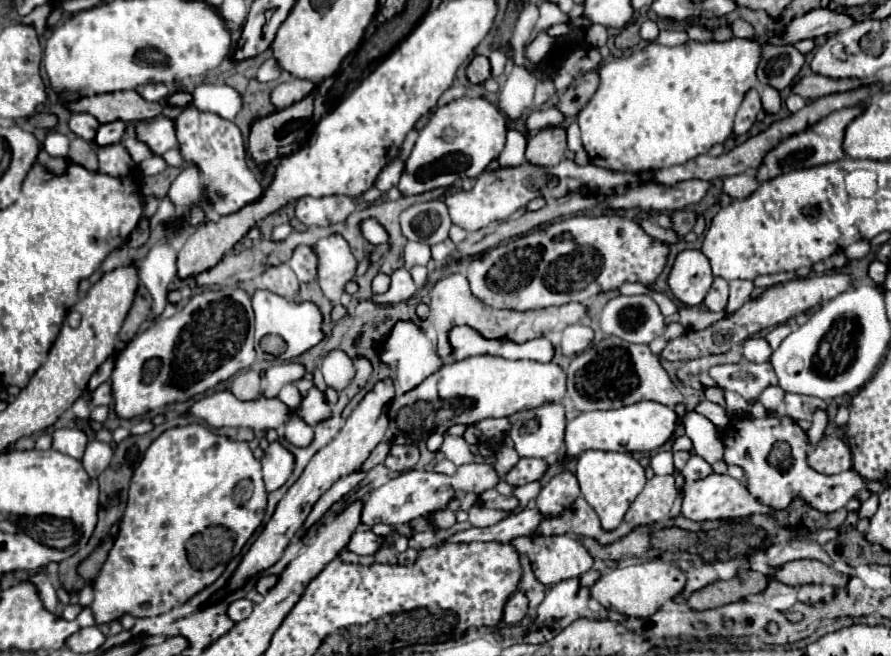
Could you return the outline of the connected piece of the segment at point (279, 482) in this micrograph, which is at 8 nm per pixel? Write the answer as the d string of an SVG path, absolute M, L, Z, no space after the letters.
M280 441L270 443L270 447L266 449L262 457L262 473L264 473L266 491L276 491L288 481L294 469L294 461L296 461L294 455Z

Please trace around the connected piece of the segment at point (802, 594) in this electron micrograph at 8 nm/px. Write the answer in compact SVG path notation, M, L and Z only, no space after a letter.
M822 585L798 587L798 599L804 601L804 603L820 603L822 601Z

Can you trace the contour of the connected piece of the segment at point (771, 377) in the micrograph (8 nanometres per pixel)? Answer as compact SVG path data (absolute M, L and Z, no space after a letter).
M768 357L768 361L764 361L764 362L769 362L769 363L750 363L750 361L746 361L746 359L742 359L742 361L740 361L740 363L734 363L734 365L716 365L716 367L712 367L712 369L710 369L710 371L708 371L708 375L710 375L710 377L712 377L712 379L714 379L714 381L716 381L716 385L718 385L718 387L720 387L720 389L724 389L724 391L734 391L734 393L738 393L738 395L742 395L742 397L744 397L744 399L746 399L746 401L754 401L754 399L758 399L758 397L760 397L760 393L762 393L762 391L764 391L764 389L766 389L766 387L768 387L768 385L776 385L776 383L778 383L778 379L776 379L776 375L774 375L774 369L772 369L772 367L770 367L770 357Z

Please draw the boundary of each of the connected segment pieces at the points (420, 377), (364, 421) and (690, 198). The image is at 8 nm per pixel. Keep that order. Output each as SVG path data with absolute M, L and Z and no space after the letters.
M412 319L396 321L394 327L392 327L392 331L386 335L386 339L382 343L374 341L372 347L376 349L380 363L384 363L384 365L396 365L396 369L394 369L394 381L396 381L396 387L400 387L404 393L410 391L410 389L414 389L416 385L420 385L428 375L432 375L434 371L438 371L442 367L442 359L436 353L436 347L426 337L426 333L422 331L422 327L418 323L414 323Z
M390 379L376 383L374 389L370 393L366 393L366 397L360 401L360 405L346 419L346 425L340 429L340 433L310 459L310 463L306 465L306 469L300 475L300 479L282 497L282 501L278 503L278 507L276 507L276 511L272 515L272 519L266 523L264 531L258 535L258 539L252 543L250 551L244 555L244 559L238 565L236 573L232 575L228 587L224 591L216 593L212 597L212 601L222 597L226 591L242 587L248 577L252 577L252 575L268 569L270 565L274 565L282 557L282 553L288 547L288 543L294 537L294 533L304 525L308 513L312 511L312 507L320 499L320 495L324 491L328 491L332 487L332 483L336 483L342 475L354 473L354 471L358 471L362 467L362 463L368 459L370 451L384 439L384 433L388 429L388 415L386 415L386 411L388 411L388 401L392 397L394 397L394 383Z
M564 159L556 167L540 167L540 165L532 165L532 163L522 163L518 167L500 167L498 171L484 171L476 179L476 185L470 191L458 191L454 195L448 195L444 199L444 203L450 209L452 223L472 233L482 227L488 227L490 223L506 221L516 209L526 207L538 195L542 195L546 199L550 199L550 197L556 199L556 197L562 197L570 191L576 191L582 187L596 189L596 191L602 191L604 195L608 195L612 209L640 207L640 209L674 213L674 211L682 211L682 209L688 209L694 203L698 203L706 195L710 183L700 181L700 179L690 179L690 181L682 181L672 187L658 185L658 183L642 185L634 173L616 173L616 171L596 167L592 163L580 167L574 161Z

